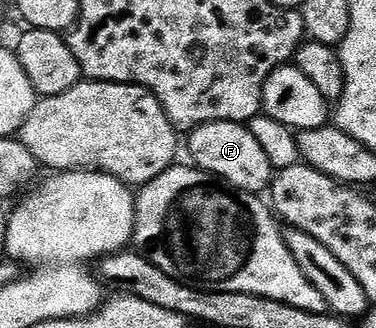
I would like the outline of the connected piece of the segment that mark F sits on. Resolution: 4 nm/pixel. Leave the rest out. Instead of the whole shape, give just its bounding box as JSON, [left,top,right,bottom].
[187,121,274,193]

